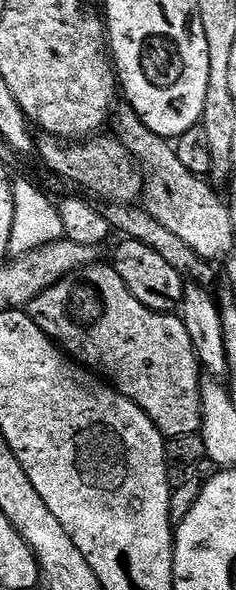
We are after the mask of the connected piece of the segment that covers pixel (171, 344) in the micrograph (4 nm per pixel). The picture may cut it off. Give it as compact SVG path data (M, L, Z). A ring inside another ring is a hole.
M97 261L89 267L80 267L50 285L34 302L28 304L26 310L29 317L34 325L38 325L38 329L42 329L42 333L56 342L61 351L75 362L99 373L127 399L134 401L134 405L138 405L138 409L142 409L146 417L154 421L165 440L197 434L202 421L202 368L190 341L190 333L186 333L186 325L180 320L179 314L146 309L146 305L142 305L142 301L135 299L130 289L126 289L126 281L118 277L115 266L103 267L102 263Z

